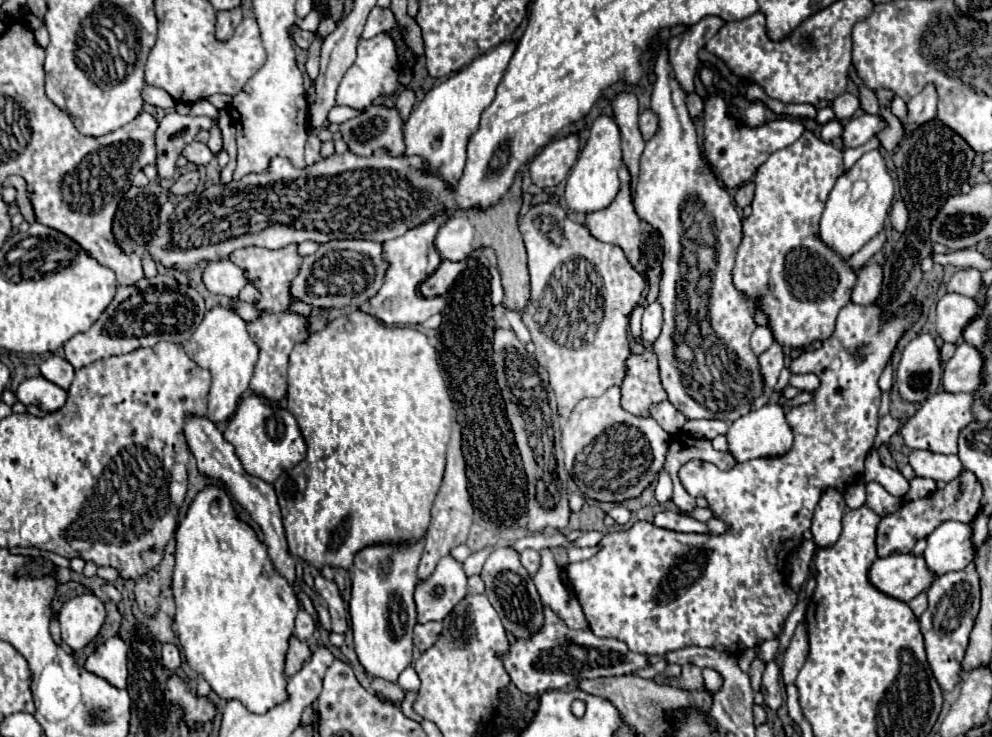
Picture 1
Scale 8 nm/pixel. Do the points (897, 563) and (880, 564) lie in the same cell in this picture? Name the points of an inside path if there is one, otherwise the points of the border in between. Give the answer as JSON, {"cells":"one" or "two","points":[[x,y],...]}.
{"cells":"one","points":[[888,564]]}

